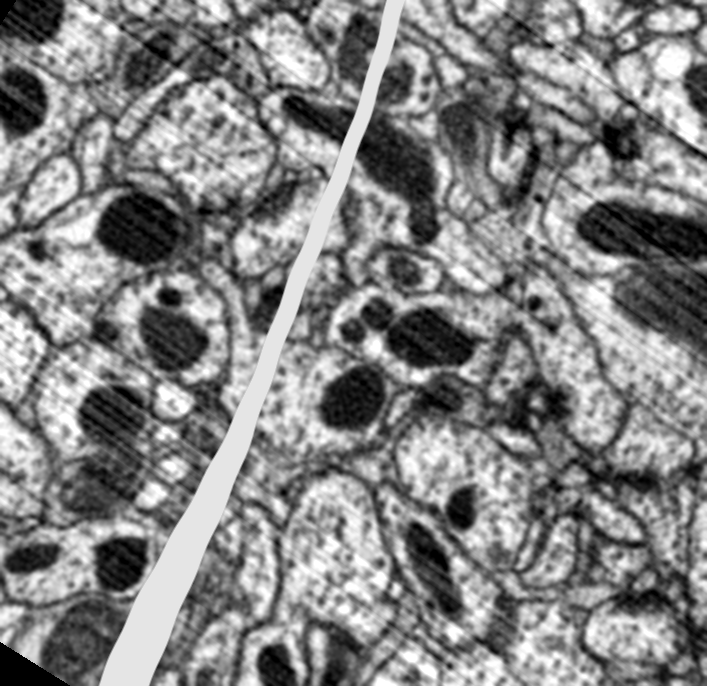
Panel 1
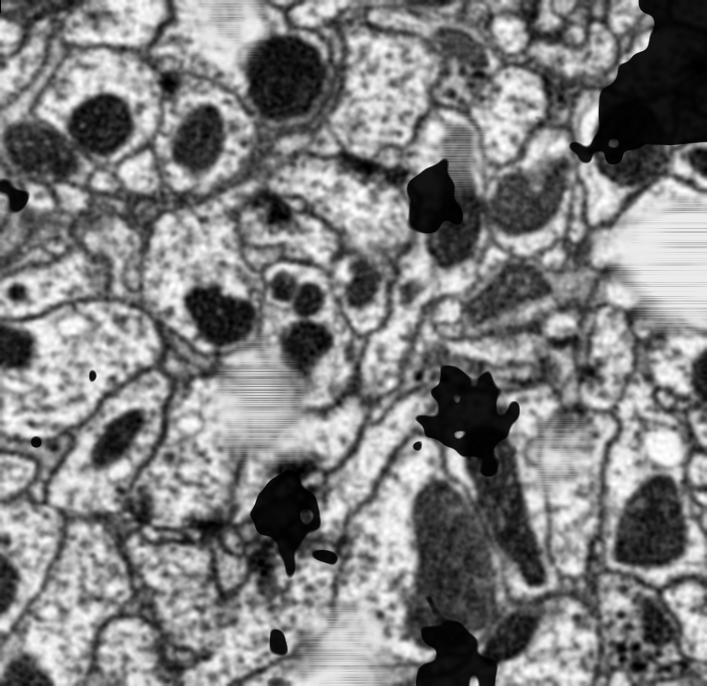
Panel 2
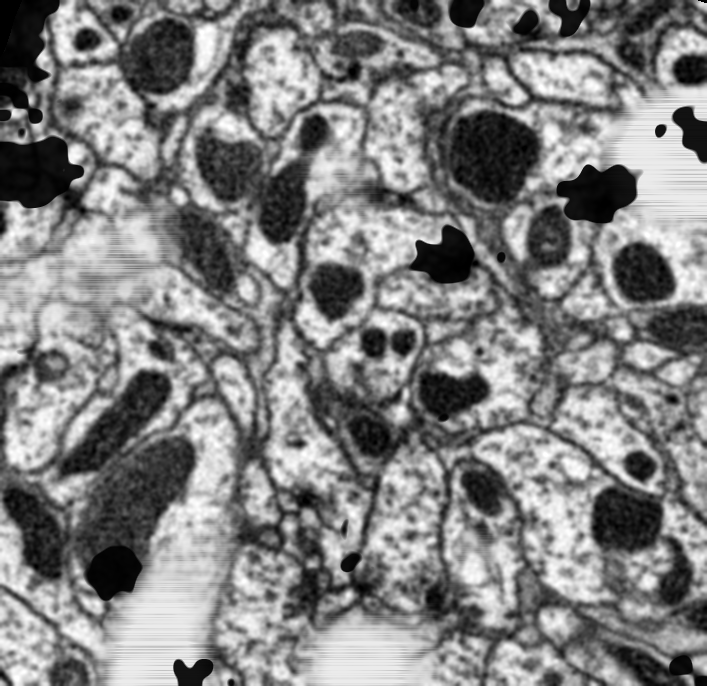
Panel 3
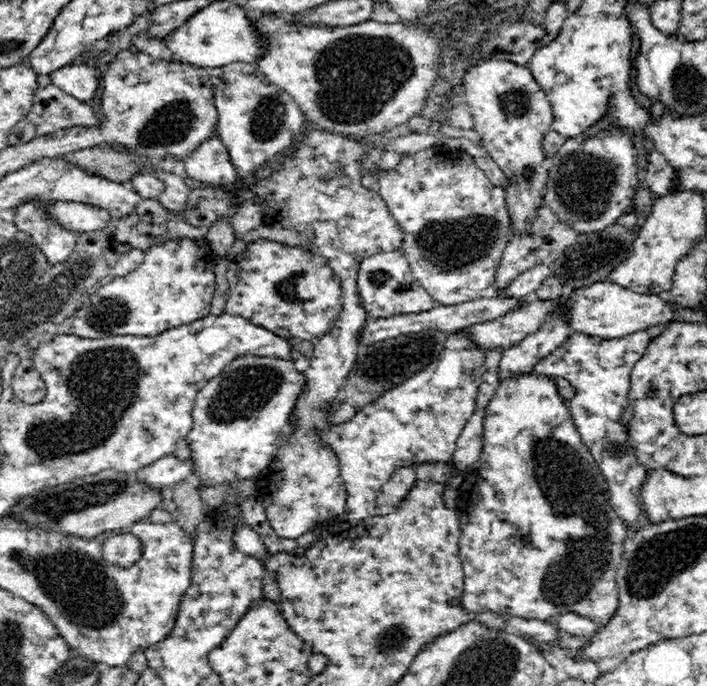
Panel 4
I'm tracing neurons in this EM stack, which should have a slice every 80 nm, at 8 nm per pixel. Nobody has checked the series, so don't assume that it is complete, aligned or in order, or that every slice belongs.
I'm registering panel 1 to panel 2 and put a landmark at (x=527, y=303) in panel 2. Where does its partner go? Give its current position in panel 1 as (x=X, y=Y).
(x=485, y=120)

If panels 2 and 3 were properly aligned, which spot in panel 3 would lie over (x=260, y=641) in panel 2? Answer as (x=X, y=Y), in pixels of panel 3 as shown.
(x=266, y=668)

